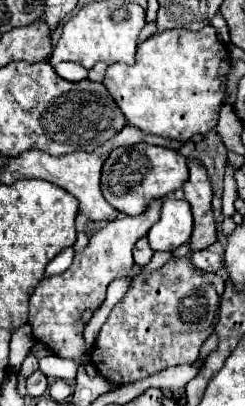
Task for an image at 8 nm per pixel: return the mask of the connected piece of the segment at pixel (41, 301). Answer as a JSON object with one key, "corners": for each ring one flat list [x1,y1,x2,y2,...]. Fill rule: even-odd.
{"corners":[[155,199,155,203,149,203,147,209,137,217,119,217,115,221,109,221,89,239,89,245,81,253,75,253,75,259,65,273,41,279,29,301,29,323,33,325,33,337,45,343,57,357,73,361,83,359,85,323,89,323,95,309,99,309,99,305,103,303,107,285,115,279,131,275,131,269,135,265,133,245,143,235,147,235,153,223,157,223,161,215,161,203,163,199]]}

